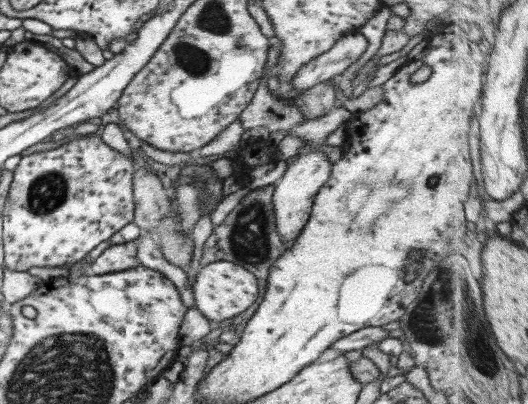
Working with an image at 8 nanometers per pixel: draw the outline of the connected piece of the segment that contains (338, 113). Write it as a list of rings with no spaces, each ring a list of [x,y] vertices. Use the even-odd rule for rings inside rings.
[[[337,104],[336,108],[320,118],[305,119],[305,122],[297,124],[295,128],[289,130],[288,135],[299,136],[305,141],[313,143],[316,150],[323,150],[330,162],[338,160],[342,156],[340,146],[329,146],[326,144],[326,137],[330,136],[339,126],[346,125],[351,120],[353,114],[344,108],[341,104]]]

